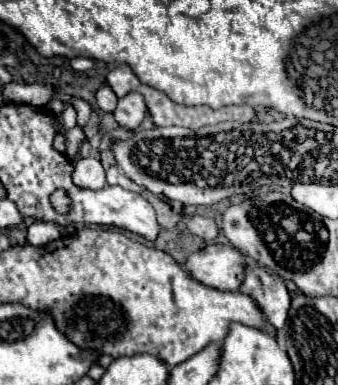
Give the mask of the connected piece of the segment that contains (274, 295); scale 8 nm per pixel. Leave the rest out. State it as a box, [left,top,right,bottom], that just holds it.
[239,263,291,329]

